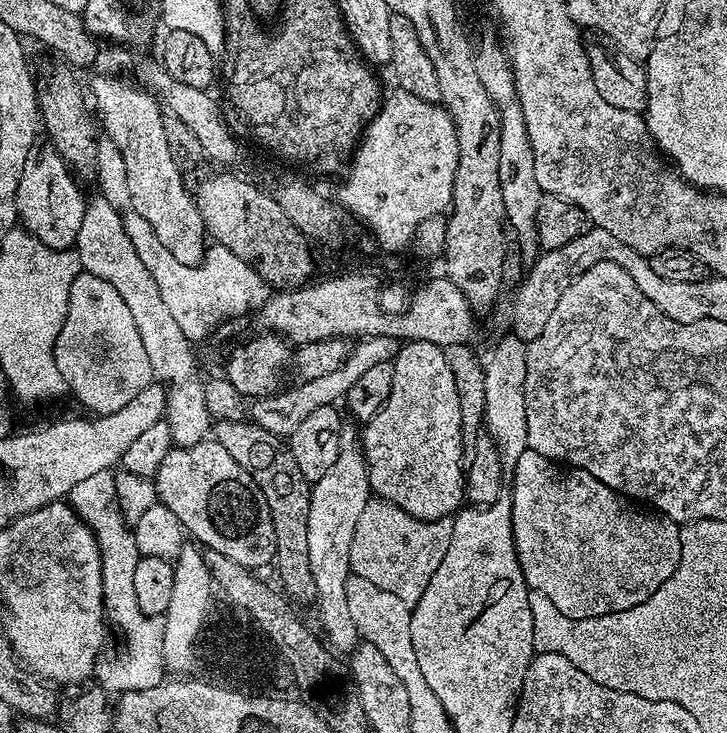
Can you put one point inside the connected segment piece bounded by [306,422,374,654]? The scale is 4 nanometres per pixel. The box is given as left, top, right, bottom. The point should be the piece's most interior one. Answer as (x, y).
(338, 498)

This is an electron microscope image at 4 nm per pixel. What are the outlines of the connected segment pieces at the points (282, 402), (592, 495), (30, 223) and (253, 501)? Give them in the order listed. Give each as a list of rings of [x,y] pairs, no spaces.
[[[369,336],[361,339],[357,344],[351,349],[344,364],[338,366],[330,374],[315,378],[314,381],[297,383],[297,388],[290,389],[285,396],[277,395],[275,398],[264,398],[253,403],[256,405],[253,408],[251,405],[250,408],[251,423],[266,430],[272,436],[291,438],[298,430],[298,426],[302,426],[302,418],[306,418],[306,414],[314,414],[314,410],[318,410],[322,406],[335,405],[337,402],[343,401],[348,395],[350,386],[354,382],[358,382],[358,378],[362,378],[362,374],[366,374],[366,370],[378,366],[378,362],[395,361],[396,354],[402,347],[401,341],[389,336]]]
[[[528,447],[518,458],[518,462],[511,465],[510,495],[512,498],[514,546],[518,554],[518,562],[522,566],[522,574],[526,578],[529,589],[538,594],[546,594],[546,598],[550,598],[550,602],[554,602],[554,606],[558,611],[566,614],[566,618],[574,618],[575,620],[598,618],[602,614],[614,614],[622,610],[630,610],[651,598],[672,577],[674,570],[678,566],[682,554],[681,525],[668,516],[661,516],[659,512],[649,510],[639,503],[633,502],[629,497],[621,496],[619,492],[614,491],[610,486],[598,482],[598,478],[594,478],[594,474],[590,474],[584,468],[561,466],[556,461],[538,454]]]
[[[52,143],[33,144],[30,154],[26,154],[16,191],[16,214],[24,231],[58,252],[71,249],[78,238],[78,229],[82,226],[86,203],[86,196],[80,193],[78,187],[76,178],[69,171],[66,162],[62,162]]]
[[[214,438],[190,448],[173,447],[154,477],[159,503],[174,510],[174,518],[197,545],[218,551],[249,570],[271,565],[276,558],[270,506],[252,476]]]

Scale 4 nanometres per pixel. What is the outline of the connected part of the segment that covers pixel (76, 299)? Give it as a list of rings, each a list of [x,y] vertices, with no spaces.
[[[81,274],[78,278],[74,278],[74,282],[70,286],[70,302],[66,310],[66,322],[58,334],[58,342],[56,343],[56,365],[62,374],[66,388],[69,388],[76,395],[77,402],[82,407],[89,408],[89,413],[101,416],[108,416],[112,412],[120,412],[126,406],[130,406],[154,382],[150,357],[147,356],[146,349],[142,347],[142,338],[138,334],[138,326],[134,326],[134,318],[130,315],[126,302],[122,302],[118,292],[108,282],[102,282],[102,278],[94,278],[87,274]]]

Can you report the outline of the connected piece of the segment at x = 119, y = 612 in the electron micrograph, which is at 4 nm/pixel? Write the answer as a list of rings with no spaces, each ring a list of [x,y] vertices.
[[[99,471],[80,482],[70,493],[70,503],[98,542],[103,568],[103,596],[105,615],[109,623],[122,632],[124,660],[114,661],[100,681],[101,687],[110,694],[120,692],[145,692],[165,683],[168,671],[165,666],[165,642],[163,627],[151,617],[141,613],[135,597],[135,569],[140,561],[140,551],[129,521],[124,517],[117,496],[115,475]]]

